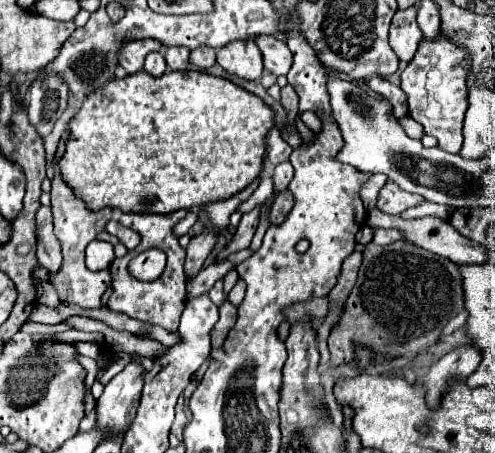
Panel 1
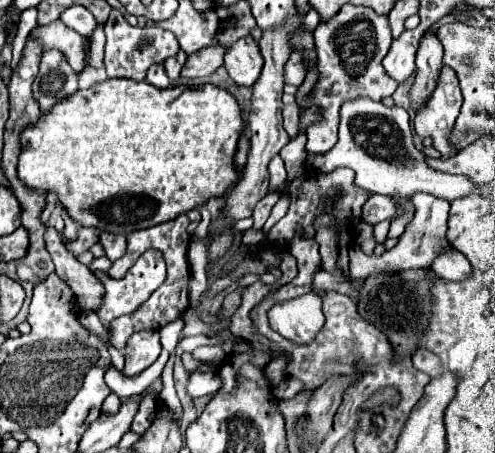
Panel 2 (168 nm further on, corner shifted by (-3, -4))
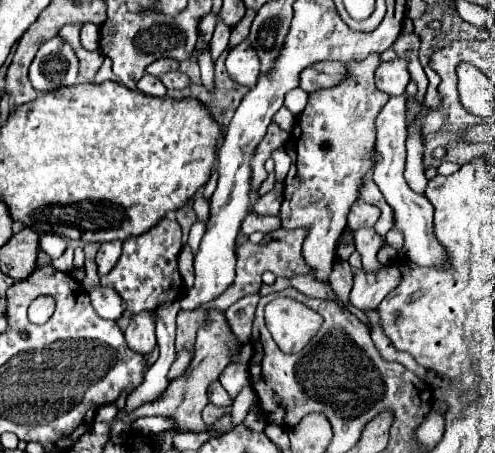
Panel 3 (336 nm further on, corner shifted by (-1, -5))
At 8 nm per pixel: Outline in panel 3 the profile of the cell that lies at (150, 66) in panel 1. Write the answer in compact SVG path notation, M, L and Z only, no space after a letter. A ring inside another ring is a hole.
M144 74L138 84L136 84L136 90L146 94L146 96L156 96L156 98L162 98L166 94L166 88L164 84L158 84L158 78L156 76L150 76L150 74Z

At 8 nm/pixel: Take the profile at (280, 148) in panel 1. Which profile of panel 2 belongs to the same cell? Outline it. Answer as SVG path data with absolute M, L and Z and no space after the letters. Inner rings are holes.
M302 133L296 139L290 139L288 145L282 147L280 157L282 157L285 164L288 183L304 173L306 155L308 155L306 153L306 135L302 135Z

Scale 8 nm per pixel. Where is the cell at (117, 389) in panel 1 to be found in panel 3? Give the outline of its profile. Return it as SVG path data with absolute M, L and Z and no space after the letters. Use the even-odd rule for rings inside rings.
M140 312L134 314L128 328L126 328L128 346L136 352L150 354L156 348L156 334L154 334L154 312Z

